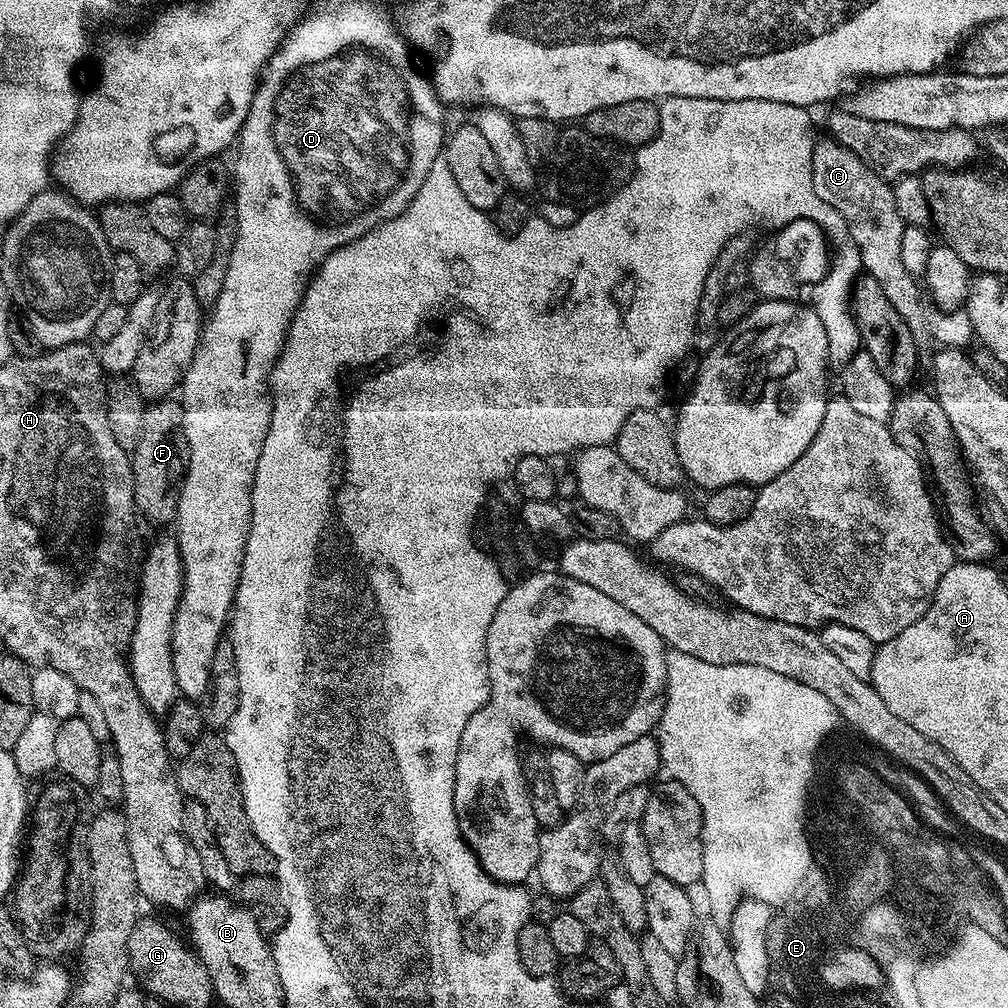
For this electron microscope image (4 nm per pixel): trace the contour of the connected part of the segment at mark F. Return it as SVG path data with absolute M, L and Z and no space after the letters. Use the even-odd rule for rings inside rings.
M165 398L149 403L142 418L138 446L130 453L134 502L137 513L152 524L171 525L178 510L178 481L188 473L188 443L184 433L184 405L179 399Z

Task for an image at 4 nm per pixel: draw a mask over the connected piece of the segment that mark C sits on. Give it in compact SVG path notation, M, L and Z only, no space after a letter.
M831 138L817 139L813 143L812 181L814 194L828 204L842 221L847 235L856 243L863 271L882 286L883 293L912 333L920 334L923 328L925 331L926 296L921 281L910 275L906 266L902 266L902 234L906 225L898 214L898 206L894 206L892 184L858 154Z

